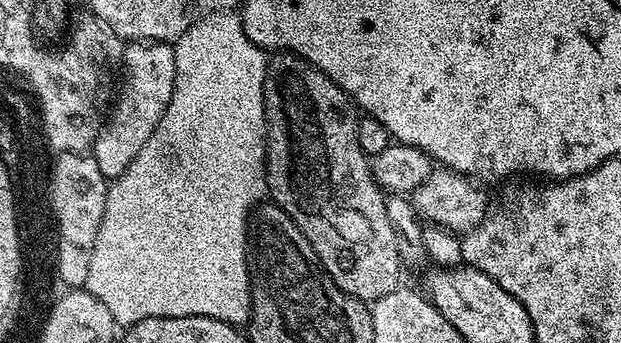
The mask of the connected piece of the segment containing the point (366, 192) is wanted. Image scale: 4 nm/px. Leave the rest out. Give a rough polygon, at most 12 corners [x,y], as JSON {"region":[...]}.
{"region":[[295,54],[264,78],[271,201],[371,304],[402,255],[348,95]]}

